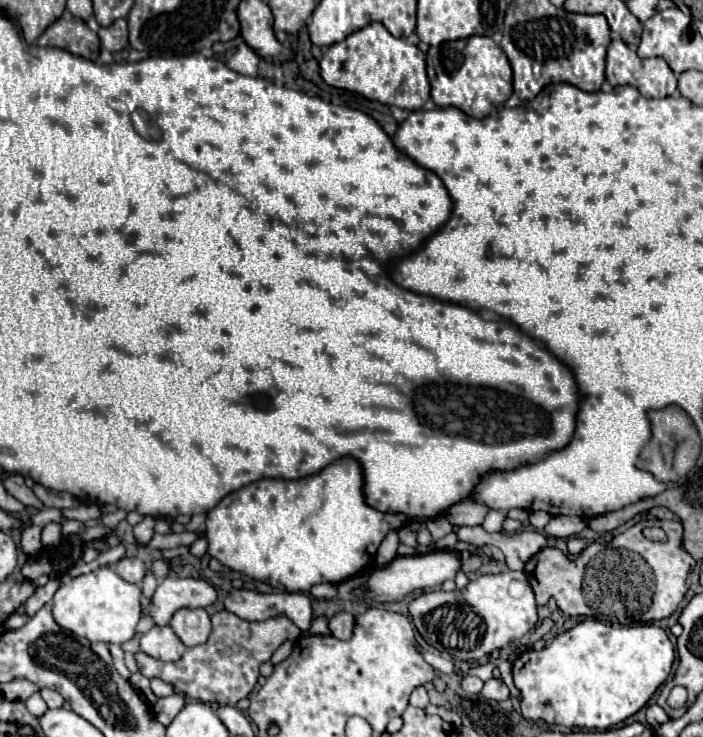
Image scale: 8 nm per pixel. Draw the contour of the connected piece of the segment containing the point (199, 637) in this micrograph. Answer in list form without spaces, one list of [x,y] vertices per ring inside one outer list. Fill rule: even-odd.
[[[182,608],[170,620],[172,630],[186,646],[204,644],[212,632],[210,616],[204,608]]]

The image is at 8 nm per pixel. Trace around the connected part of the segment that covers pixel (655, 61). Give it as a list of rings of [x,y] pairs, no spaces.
[[[614,38],[606,56],[606,80],[612,86],[634,86],[646,98],[664,98],[676,90],[674,72],[664,58],[638,58],[620,38]]]

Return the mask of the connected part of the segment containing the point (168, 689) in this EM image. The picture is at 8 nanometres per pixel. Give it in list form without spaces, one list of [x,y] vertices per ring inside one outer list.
[[[154,678],[154,680],[150,682],[150,688],[152,688],[152,692],[154,692],[158,698],[162,698],[162,696],[170,696],[170,694],[174,692],[170,684],[166,684],[166,682],[158,680],[158,678]]]

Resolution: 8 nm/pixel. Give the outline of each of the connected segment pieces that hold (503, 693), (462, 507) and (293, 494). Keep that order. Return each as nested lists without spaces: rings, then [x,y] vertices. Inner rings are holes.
[[[490,678],[488,682],[484,682],[482,696],[484,696],[486,700],[496,700],[496,702],[500,702],[500,700],[508,700],[508,698],[510,698],[510,690],[508,690],[508,686],[506,686],[504,682],[500,682],[500,680],[496,680],[496,678]]]
[[[462,500],[460,504],[452,506],[446,512],[446,520],[452,526],[478,526],[484,522],[486,514],[488,514],[488,506],[474,500]]]
[[[340,458],[324,468],[324,472],[304,480],[262,478],[228,494],[208,512],[206,540],[208,554],[230,570],[270,584],[280,592],[308,592],[314,584],[340,584],[354,578],[356,572],[362,572],[362,568],[368,568],[374,562],[372,558],[382,538],[404,524],[404,516],[382,514],[364,504],[360,464],[354,458]]]

